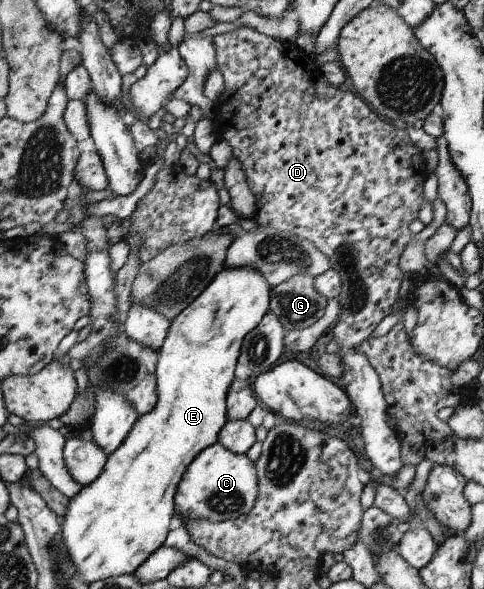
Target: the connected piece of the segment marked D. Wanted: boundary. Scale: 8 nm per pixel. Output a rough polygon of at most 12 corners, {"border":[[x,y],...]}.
{"border":[[211,38],[257,224],[342,280],[341,382],[404,465],[358,346],[392,313],[429,170],[295,43]]}

